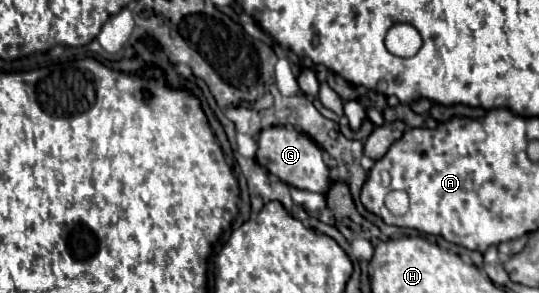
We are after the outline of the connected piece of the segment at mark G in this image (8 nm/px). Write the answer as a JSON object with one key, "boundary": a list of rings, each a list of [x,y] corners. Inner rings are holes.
{"boundary":[[[275,126],[269,130],[263,130],[257,136],[257,162],[267,168],[273,176],[283,180],[289,186],[295,186],[299,190],[309,190],[309,192],[319,192],[325,194],[329,192],[329,166],[323,160],[321,148],[303,132],[291,128],[291,126]]]}

